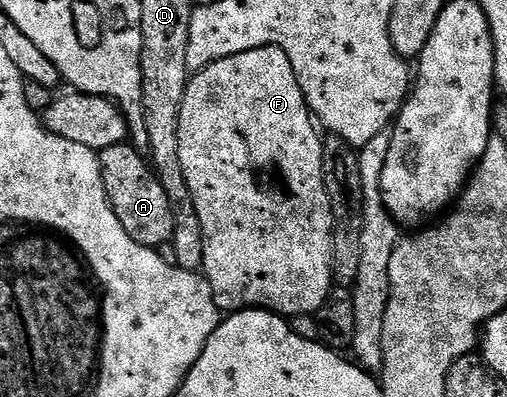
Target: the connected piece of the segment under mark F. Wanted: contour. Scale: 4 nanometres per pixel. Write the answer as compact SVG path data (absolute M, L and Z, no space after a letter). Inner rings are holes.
M263 46L254 48L250 52L242 52L238 56L226 56L226 60L218 60L204 70L195 71L189 77L186 96L182 96L182 112L178 120L178 160L182 160L182 172L186 176L186 184L190 184L190 192L194 196L194 208L198 208L198 220L202 220L202 236L204 237L202 273L208 279L212 289L214 304L222 312L255 308L271 310L273 314L281 316L315 315L333 293L332 205L330 196L326 192L324 173L322 172L323 151L324 143L321 131L302 96L298 76L294 76L294 67L290 65L290 56L286 56L286 52L282 48ZM264 166L268 166L268 170L280 170L280 174L284 174L284 178L288 178L288 190L292 190L292 194L264 194L264 190L256 190L256 186L252 186L252 174L256 174L256 170L264 170Z

